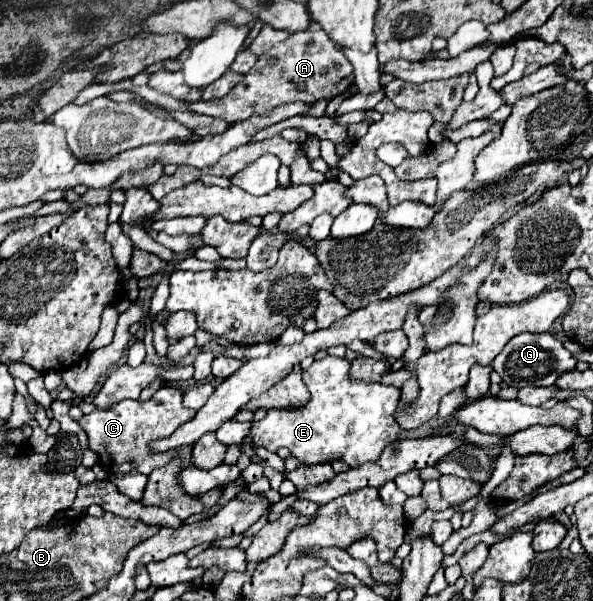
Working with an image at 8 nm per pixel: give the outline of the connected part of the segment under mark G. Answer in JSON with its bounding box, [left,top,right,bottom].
[492,334,576,388]

